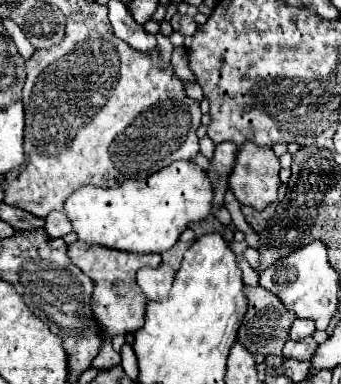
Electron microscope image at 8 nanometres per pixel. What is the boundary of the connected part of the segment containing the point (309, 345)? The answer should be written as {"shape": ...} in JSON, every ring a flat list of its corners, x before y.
{"shape":[[313,337,301,339,301,341,287,341,283,347,283,357,285,359,297,359,297,361,309,361,317,343]]}

